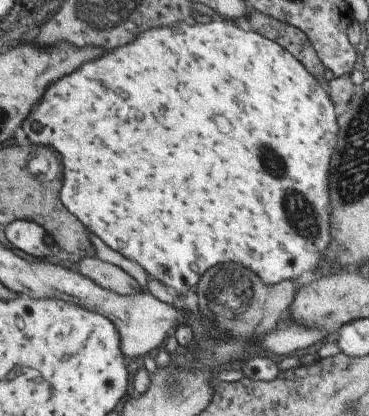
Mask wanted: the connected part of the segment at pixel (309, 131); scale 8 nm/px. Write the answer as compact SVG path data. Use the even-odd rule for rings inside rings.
M212 20L207 24L185 24L185 22L179 23L175 26L161 26L161 28L154 28L153 30L147 30L147 32L141 32L137 36L137 40L131 42L131 44L125 44L125 46L119 46L112 50L106 51L101 58L97 60L91 60L91 62L85 62L81 64L79 70L74 70L73 74L64 76L61 80L49 84L49 88L45 90L41 102L33 106L33 110L29 112L29 116L25 118L25 122L21 124L23 132L27 134L32 146L49 146L56 152L61 154L63 160L63 186L59 193L61 202L65 205L71 215L75 215L86 226L86 228L96 234L107 244L113 248L113 250L123 254L125 258L137 262L147 272L149 278L155 279L161 282L173 293L181 294L181 296L188 292L188 290L195 286L199 279L213 266L217 264L235 263L249 268L253 272L256 278L259 278L265 286L275 286L278 282L285 282L285 280L297 281L299 276L304 272L319 271L323 264L323 260L326 256L327 248L331 244L331 202L329 200L329 166L331 164L331 154L335 152L335 146L337 146L337 134L339 132L339 126L337 126L337 115L335 114L335 108L333 102L331 102L330 95L321 87L319 81L309 74L309 71L288 51L285 50L280 44L261 36L261 33L253 32L249 30L246 32L233 22L229 20Z

